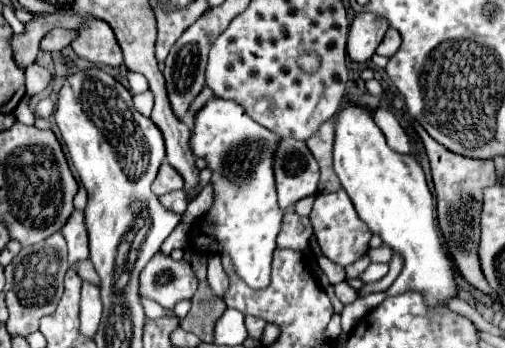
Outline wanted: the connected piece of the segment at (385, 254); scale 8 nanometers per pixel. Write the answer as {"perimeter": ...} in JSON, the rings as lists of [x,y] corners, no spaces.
{"perimeter":[[[379,245],[375,249],[369,249],[369,257],[373,263],[389,263],[391,261],[391,249]]]}

